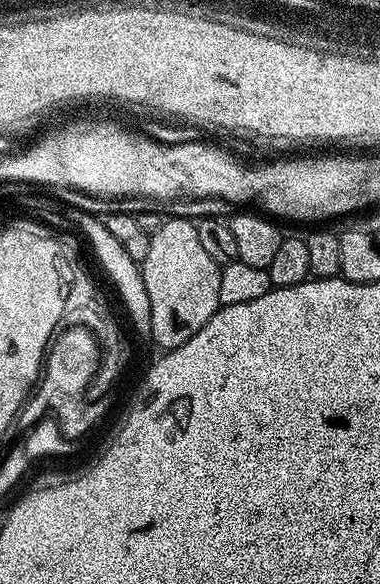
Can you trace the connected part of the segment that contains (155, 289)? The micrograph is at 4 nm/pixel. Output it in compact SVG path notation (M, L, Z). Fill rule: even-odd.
M176 217L165 220L162 231L158 231L150 237L150 252L142 262L142 270L145 279L146 292L150 297L150 331L151 340L156 340L161 345L161 350L177 349L182 347L206 323L220 310L220 296L218 295L218 283L220 282L221 266L210 259L209 253L202 248L202 242L198 240L198 231L190 220L183 221Z

